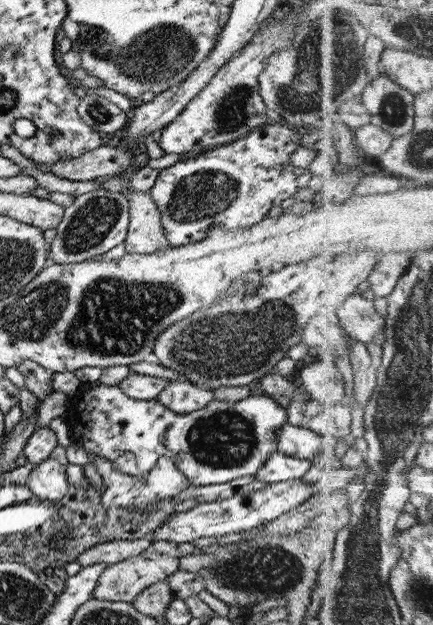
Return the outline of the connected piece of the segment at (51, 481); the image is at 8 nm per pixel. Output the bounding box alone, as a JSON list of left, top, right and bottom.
[25,445,71,500]

